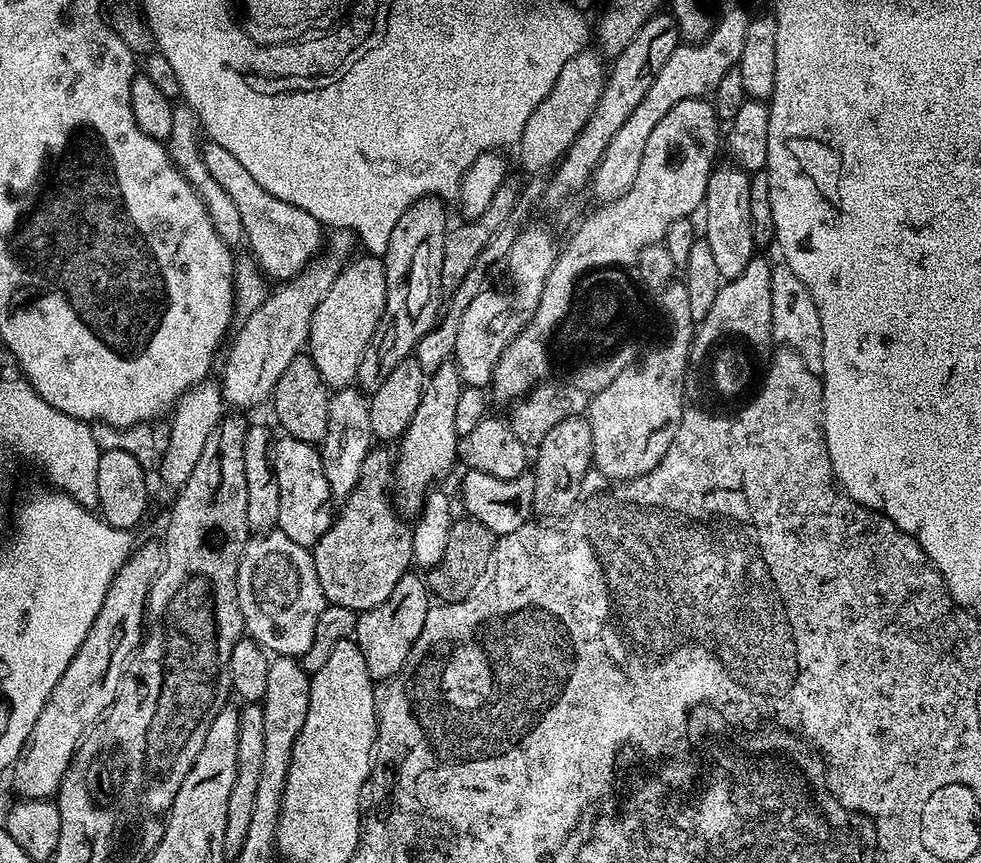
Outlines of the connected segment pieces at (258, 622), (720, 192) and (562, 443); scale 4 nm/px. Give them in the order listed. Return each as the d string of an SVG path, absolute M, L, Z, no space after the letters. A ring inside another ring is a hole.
M278 530L253 535L240 559L236 585L245 633L259 642L260 647L269 654L303 658L306 650L310 650L310 642L314 642L314 626L326 603L322 586L318 586L318 574L314 570L311 551L298 546L298 542L290 542L290 538Z
M731 162L721 163L719 166L713 167L708 185L706 186L706 194L702 205L702 213L704 212L704 228L702 224L702 238L710 246L716 264L718 265L718 274L721 281L733 280L738 278L738 274L742 274L742 270L746 270L746 266L754 253L757 251L756 243L752 237L750 230L750 176L742 168L737 168Z
M584 416L566 418L566 422L554 426L554 430L550 430L546 438L542 438L539 448L534 452L535 482L532 511L537 517L564 518L579 505L582 482L586 474L594 468L593 450L594 434L590 430L590 422Z

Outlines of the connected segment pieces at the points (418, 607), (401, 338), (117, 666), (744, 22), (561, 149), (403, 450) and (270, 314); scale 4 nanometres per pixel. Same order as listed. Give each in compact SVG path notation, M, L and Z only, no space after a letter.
M409 570L402 578L398 578L398 586L394 586L390 598L382 602L382 606L374 606L370 610L359 613L356 617L356 630L354 639L356 645L362 650L362 658L366 658L366 670L370 670L373 681L391 680L399 672L403 672L404 663L414 646L418 642L418 634L422 634L422 625L426 623L426 614L430 607L430 593L425 577Z
M423 196L422 199L413 202L413 204L406 210L406 214L402 214L402 218L398 218L398 222L394 225L394 231L390 234L390 242L386 246L386 250L382 257L384 269L386 270L386 310L378 322L374 338L370 338L370 342L366 346L366 354L362 358L362 362L356 371L355 383L358 385L360 391L365 394L376 392L378 390L378 386L382 386L382 382L386 382L386 377L394 371L394 366L398 366L398 362L402 362L406 357L415 353L418 342L436 324L438 317L441 315L442 296L440 300L440 290L442 291L445 287L445 282L442 280L442 256L443 247L446 246L446 238L450 229L450 223L448 223L448 212L444 209L444 204L445 201L443 199L435 196Z
M159 543L144 544L141 548L139 545L118 570L114 582L110 582L110 590L106 592L102 610L98 612L86 642L82 642L78 654L66 668L66 674L58 678L58 686L50 694L42 714L38 714L38 722L34 722L34 730L30 730L30 738L26 738L20 757L11 769L10 777L17 797L25 800L55 797L78 745L90 730L97 727L98 721L114 702L124 681L124 673L142 643L148 595L161 563Z
M728 8L715 21L715 27L702 44L681 43L666 58L662 70L658 70L658 78L646 90L646 98L638 102L638 107L626 123L618 129L618 134L606 146L606 154L600 159L596 171L590 181L590 192L597 196L597 201L617 200L634 186L634 178L638 178L638 166L642 166L642 154L646 154L646 141L650 138L654 126L678 106L683 100L699 100L711 97L716 91L718 82L728 71L739 65L742 58L742 46L746 43L749 13L740 8Z
M585 50L574 54L566 66L562 66L562 74L558 74L558 82L542 98L538 110L530 114L530 122L526 122L526 130L522 130L522 138L518 145L520 164L528 174L548 174L553 171L570 150L574 138L590 122L598 100L602 98L604 81L606 79L606 64L595 51Z
M452 362L438 366L438 370L434 370L427 377L422 402L418 402L418 410L410 426L398 441L400 452L398 448L398 455L394 460L394 503L397 512L405 517L419 516L424 499L435 485L432 483L442 479L451 470L452 463L457 463L456 415L458 398L465 388L460 372Z
M333 231L327 237L326 250L311 260L295 279L277 287L280 288L277 292L276 289L271 291L262 306L243 319L240 333L233 340L228 361L224 364L222 391L224 403L229 409L256 408L263 400L265 403L271 397L286 366L290 366L290 362L294 362L294 358L305 351L314 310L318 310L322 298L326 298L330 291L330 286L334 286L334 282L340 277L340 271L353 255L352 247L357 247L357 244L355 232Z

